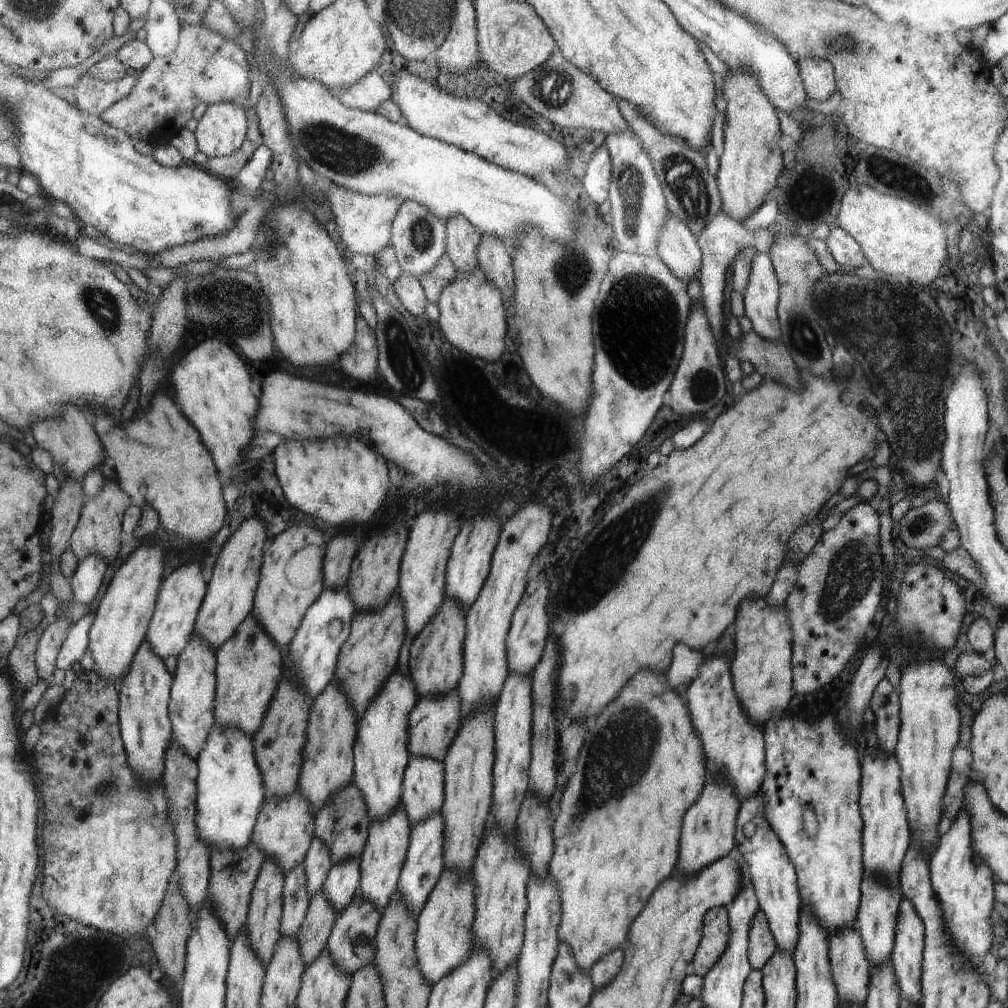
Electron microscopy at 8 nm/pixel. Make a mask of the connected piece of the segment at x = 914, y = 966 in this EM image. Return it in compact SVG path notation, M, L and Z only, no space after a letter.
M902 897L898 907L898 922L891 952L894 974L898 986L902 988L902 1000L920 1004L922 1000L923 952L925 928L922 919L916 914L914 904Z

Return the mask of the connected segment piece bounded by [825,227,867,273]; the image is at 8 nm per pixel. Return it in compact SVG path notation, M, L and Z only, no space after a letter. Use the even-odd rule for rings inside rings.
M834 228L825 241L834 260L840 264L840 268L846 270L846 273L854 273L866 262L867 258L861 245L842 228Z

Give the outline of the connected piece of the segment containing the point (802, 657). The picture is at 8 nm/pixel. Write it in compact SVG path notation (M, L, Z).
M860 500L842 514L838 524L823 532L808 556L799 563L798 578L784 604L784 614L790 620L794 632L794 690L798 694L812 694L820 686L832 682L850 662L864 638L876 610L878 610L878 588L882 594L882 550L880 550L880 524L870 503Z

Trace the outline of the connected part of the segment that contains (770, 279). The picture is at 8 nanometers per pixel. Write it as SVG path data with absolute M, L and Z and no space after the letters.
M755 254L743 300L745 315L750 318L754 332L764 340L781 340L780 317L777 311L780 303L780 281L777 279L776 269L769 254Z

